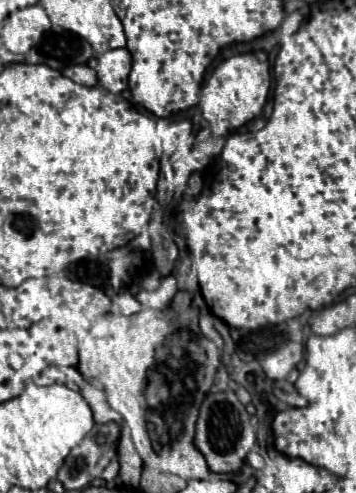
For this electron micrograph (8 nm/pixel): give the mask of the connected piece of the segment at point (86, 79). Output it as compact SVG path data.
M73 65L73 67L69 67L67 77L73 79L75 83L79 83L79 85L87 85L87 87L97 85L97 75L89 65Z

